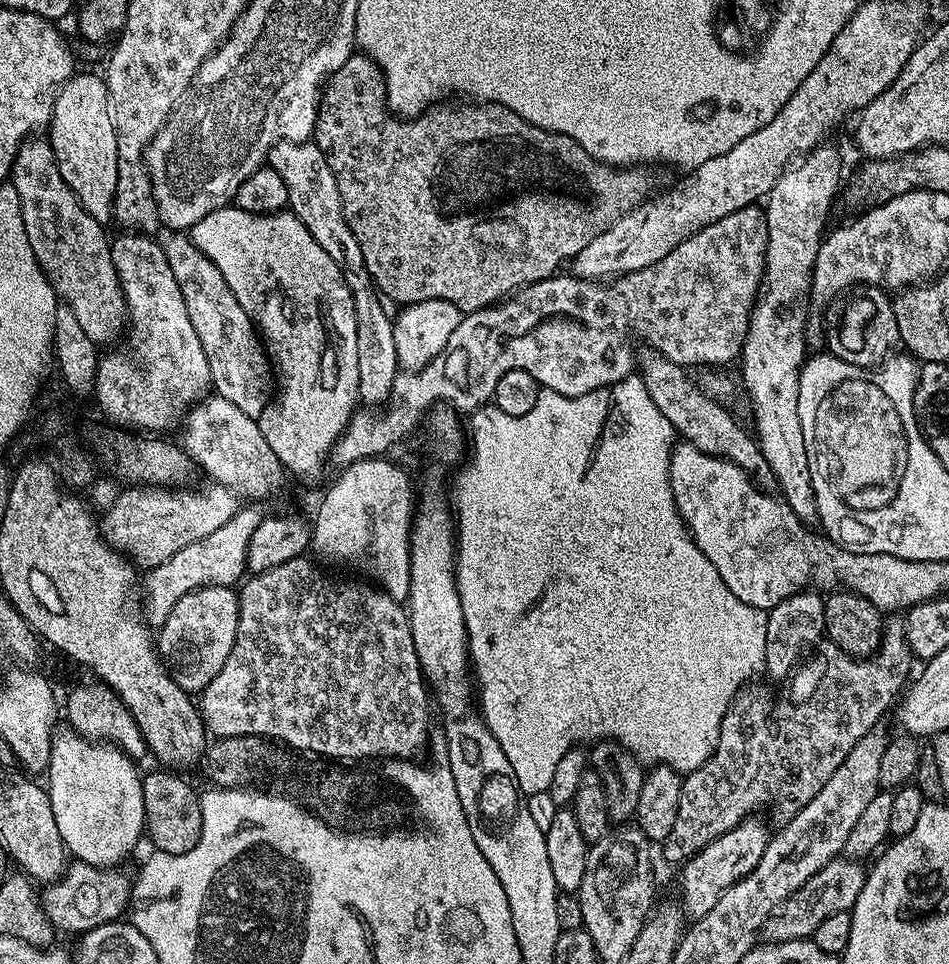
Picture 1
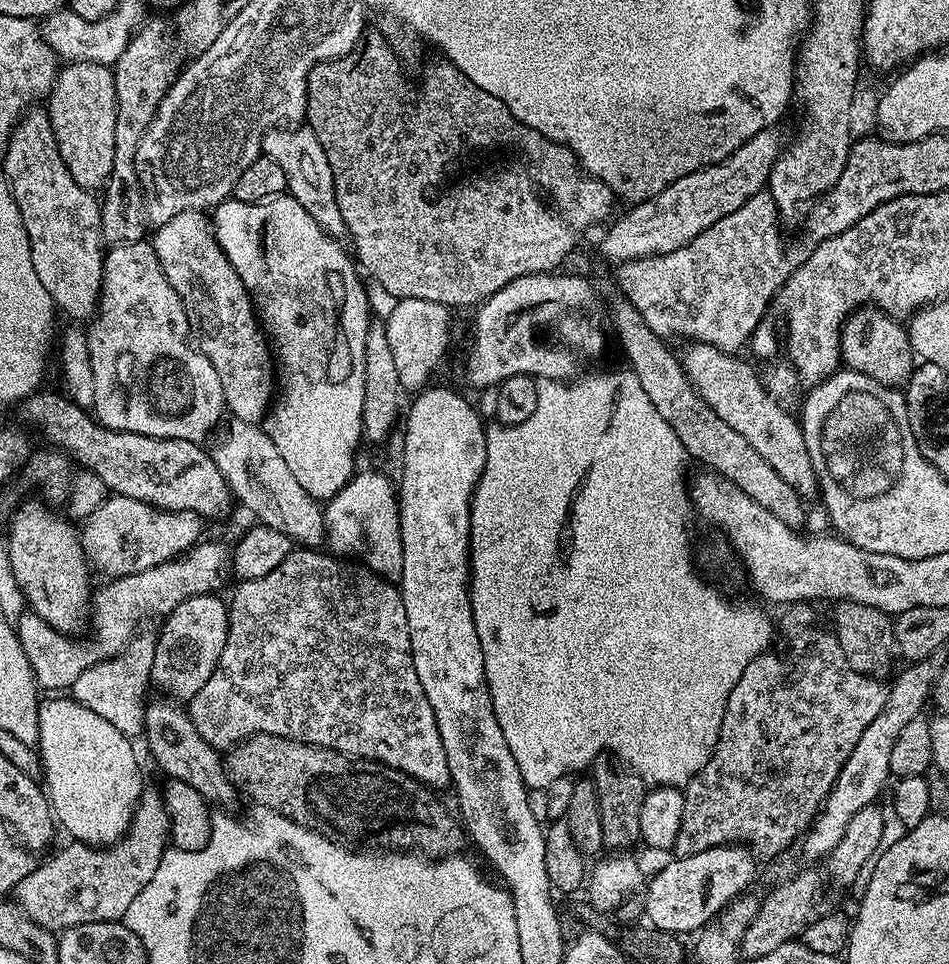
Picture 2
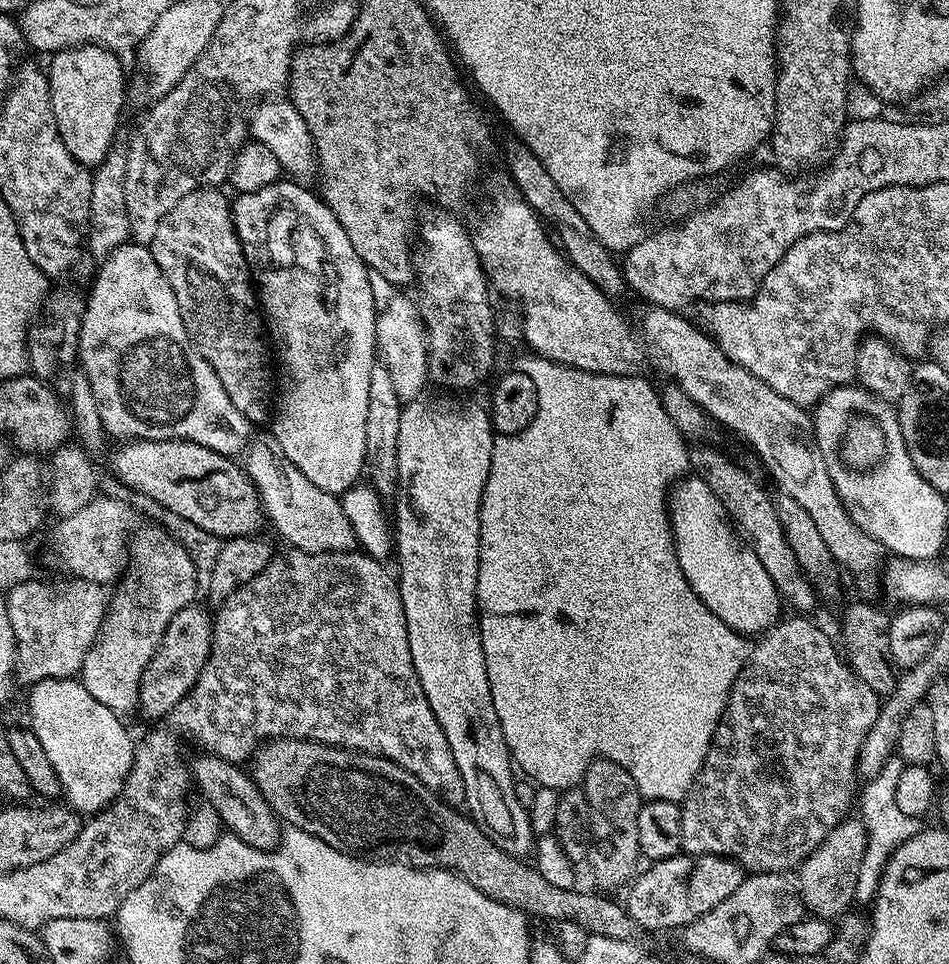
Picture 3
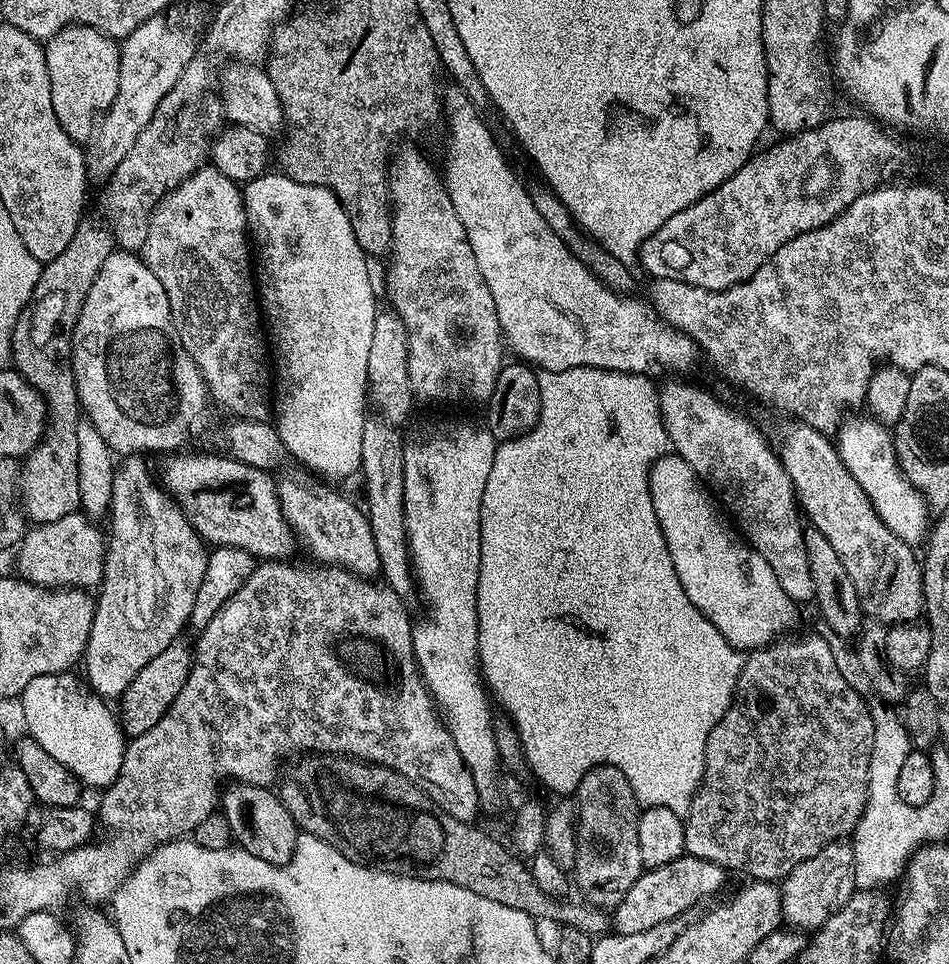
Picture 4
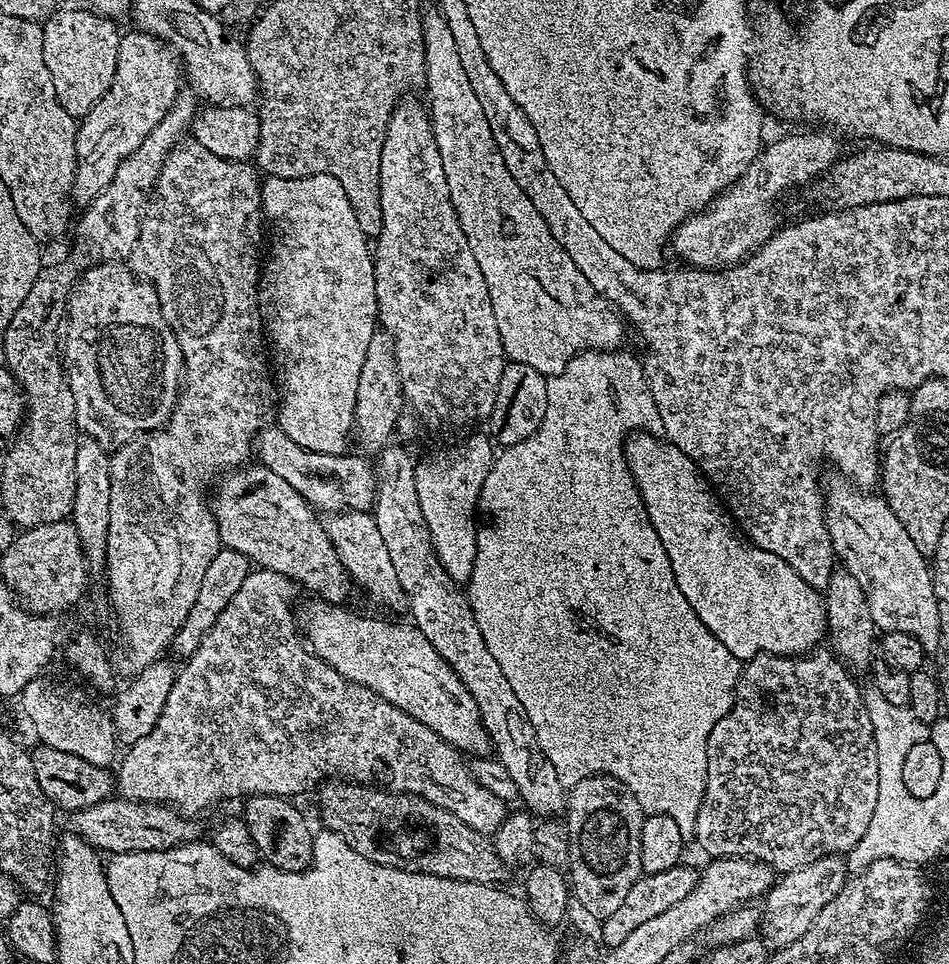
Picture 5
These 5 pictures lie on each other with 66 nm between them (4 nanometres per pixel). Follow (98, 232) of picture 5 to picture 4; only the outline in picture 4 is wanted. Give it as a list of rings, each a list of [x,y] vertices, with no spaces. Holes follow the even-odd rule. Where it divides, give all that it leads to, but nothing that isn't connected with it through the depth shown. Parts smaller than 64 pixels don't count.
[[[194,59],[186,66],[182,78],[178,78],[170,94],[158,102],[154,118],[146,122],[146,130],[138,134],[138,142],[130,146],[126,158],[118,162],[107,181],[108,193],[104,196],[104,204],[108,207],[107,219],[115,243],[125,252],[139,253],[143,249],[148,219],[160,199],[193,176],[199,168],[205,167],[210,149],[225,127],[224,105],[214,82],[212,86],[208,77],[207,66],[200,63],[199,59]]]

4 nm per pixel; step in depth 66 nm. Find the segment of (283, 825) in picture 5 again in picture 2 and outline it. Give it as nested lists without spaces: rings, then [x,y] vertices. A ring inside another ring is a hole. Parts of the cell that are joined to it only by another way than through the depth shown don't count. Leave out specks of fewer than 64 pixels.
[[[156,698],[144,710],[143,739],[148,739],[148,748],[168,780],[181,780],[186,786],[194,786],[202,798],[216,804],[232,804],[238,797],[238,789],[228,778],[221,753],[198,734],[198,726],[189,718],[179,703],[168,698]]]

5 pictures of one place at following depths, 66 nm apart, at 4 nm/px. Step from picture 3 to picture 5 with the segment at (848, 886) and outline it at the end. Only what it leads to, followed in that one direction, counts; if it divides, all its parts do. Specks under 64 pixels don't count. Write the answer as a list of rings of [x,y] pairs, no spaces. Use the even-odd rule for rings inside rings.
[[[826,856],[785,873],[763,901],[765,904],[761,911],[760,932],[766,944],[781,948],[802,938],[822,910],[847,887],[847,884],[847,863],[841,857]]]

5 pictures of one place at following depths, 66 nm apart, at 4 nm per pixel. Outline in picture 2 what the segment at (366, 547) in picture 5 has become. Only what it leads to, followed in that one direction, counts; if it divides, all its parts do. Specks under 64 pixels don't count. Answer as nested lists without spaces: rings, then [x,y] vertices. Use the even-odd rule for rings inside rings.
[[[233,419],[224,437],[211,449],[216,468],[224,475],[233,497],[240,500],[256,515],[261,524],[282,530],[297,545],[320,546],[325,543],[325,509],[321,501],[314,500],[290,474],[290,466],[282,462],[278,446],[270,442],[268,433],[260,424],[247,424]]]

